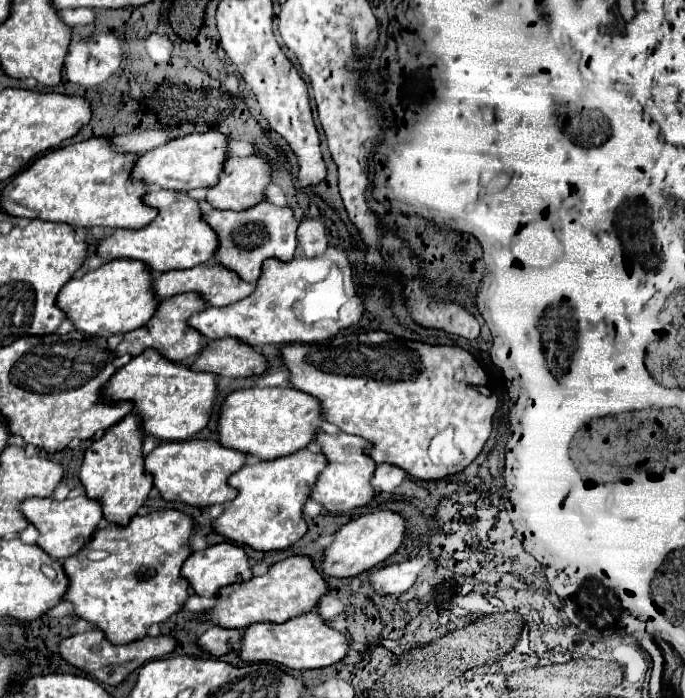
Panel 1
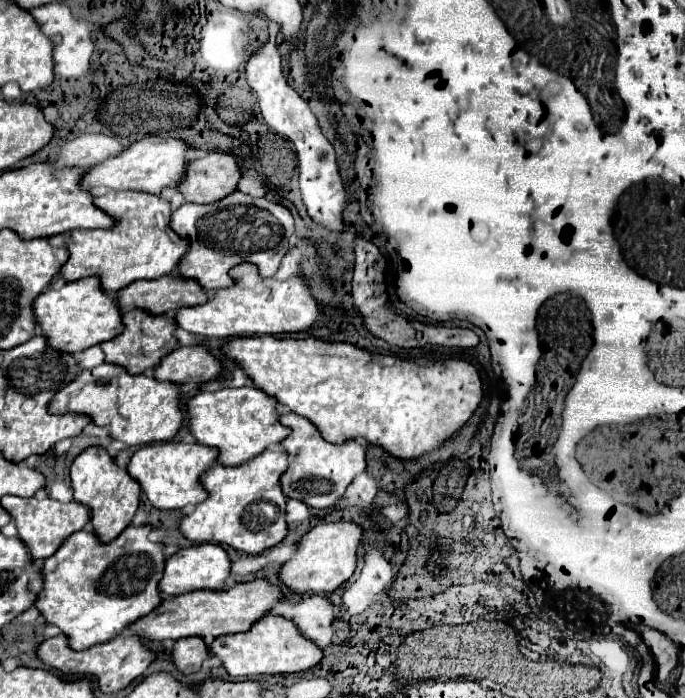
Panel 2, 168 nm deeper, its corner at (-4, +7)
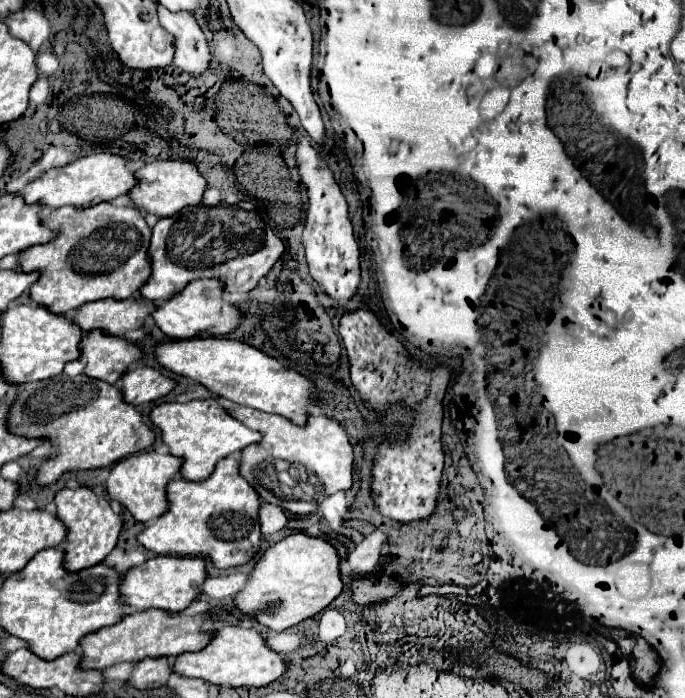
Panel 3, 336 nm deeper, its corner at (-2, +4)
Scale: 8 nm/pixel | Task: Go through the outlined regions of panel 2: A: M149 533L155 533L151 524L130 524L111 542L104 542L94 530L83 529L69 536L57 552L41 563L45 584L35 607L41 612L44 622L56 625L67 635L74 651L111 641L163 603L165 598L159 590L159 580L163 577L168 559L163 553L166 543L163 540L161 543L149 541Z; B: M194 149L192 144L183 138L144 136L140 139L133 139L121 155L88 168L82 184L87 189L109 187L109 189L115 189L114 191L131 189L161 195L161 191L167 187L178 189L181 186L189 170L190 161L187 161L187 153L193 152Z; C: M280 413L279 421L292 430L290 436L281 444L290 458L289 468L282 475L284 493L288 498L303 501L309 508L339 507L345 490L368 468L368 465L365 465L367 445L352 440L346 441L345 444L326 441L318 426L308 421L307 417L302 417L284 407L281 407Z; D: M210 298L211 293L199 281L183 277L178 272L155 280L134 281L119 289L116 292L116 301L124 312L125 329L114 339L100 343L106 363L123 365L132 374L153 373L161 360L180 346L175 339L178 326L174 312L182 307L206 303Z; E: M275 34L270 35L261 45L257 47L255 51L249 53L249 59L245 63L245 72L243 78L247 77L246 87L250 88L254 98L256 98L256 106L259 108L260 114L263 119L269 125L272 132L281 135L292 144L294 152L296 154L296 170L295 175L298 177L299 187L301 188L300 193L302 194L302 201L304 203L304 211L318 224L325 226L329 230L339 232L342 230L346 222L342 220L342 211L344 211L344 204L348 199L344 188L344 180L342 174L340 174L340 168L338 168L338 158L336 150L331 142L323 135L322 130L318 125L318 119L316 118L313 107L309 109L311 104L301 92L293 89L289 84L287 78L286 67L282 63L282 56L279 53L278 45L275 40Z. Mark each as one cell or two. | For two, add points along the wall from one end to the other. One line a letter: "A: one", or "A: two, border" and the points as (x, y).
A: one
B: one
C: one
D: two, border (124, 312), (134, 307), (144, 307), (155, 314), (169, 313), (172, 315)
E: one

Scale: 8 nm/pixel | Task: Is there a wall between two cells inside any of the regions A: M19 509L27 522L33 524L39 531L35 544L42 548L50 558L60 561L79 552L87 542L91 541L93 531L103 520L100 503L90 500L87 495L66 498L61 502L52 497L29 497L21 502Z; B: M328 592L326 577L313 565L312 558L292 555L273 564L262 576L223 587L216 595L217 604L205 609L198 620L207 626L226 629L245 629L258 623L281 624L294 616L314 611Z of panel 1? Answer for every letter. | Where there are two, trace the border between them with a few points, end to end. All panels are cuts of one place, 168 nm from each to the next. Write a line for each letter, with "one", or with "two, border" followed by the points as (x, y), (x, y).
A: one
B: one

